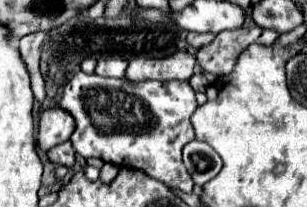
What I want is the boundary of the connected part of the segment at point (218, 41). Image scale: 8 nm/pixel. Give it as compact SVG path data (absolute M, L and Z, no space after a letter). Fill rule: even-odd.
M259 26L251 28L235 28L235 30L225 30L215 36L215 40L207 46L201 46L195 52L195 58L199 66L215 76L225 76L233 70L239 54L249 46L249 44L265 44L273 46L273 42L279 38L277 30L265 30Z

